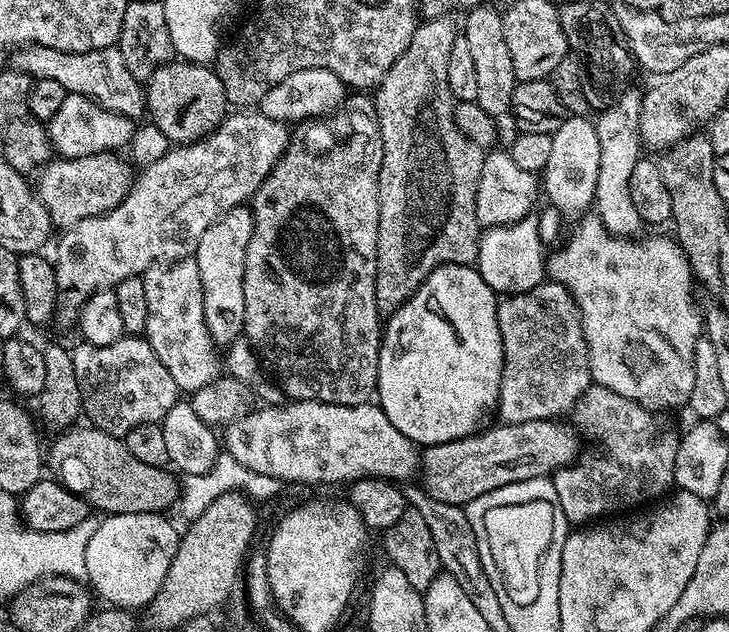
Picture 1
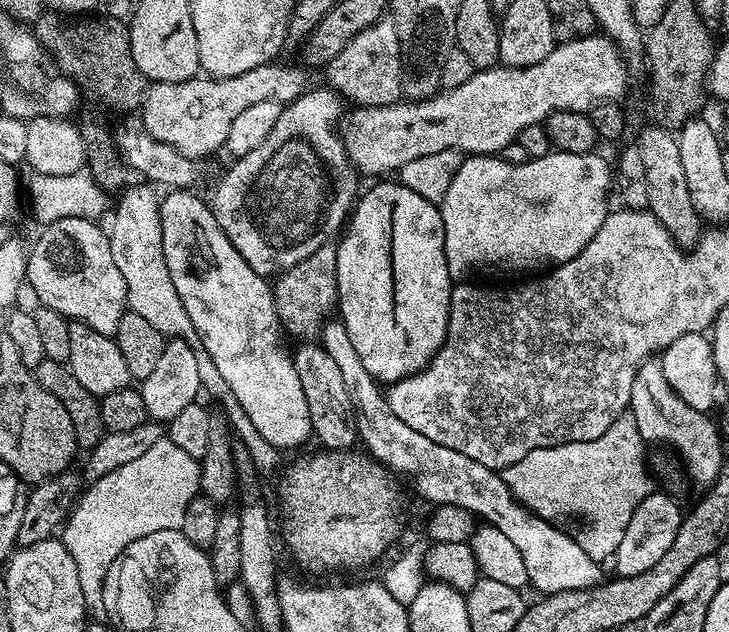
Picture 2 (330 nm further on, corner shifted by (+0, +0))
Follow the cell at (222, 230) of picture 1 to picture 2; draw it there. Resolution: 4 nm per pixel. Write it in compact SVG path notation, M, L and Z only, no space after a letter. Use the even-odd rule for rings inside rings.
M321 86L313 92L312 89L306 90L297 100L283 105L278 114L278 122L274 122L274 130L270 130L267 138L256 149L250 150L250 154L231 161L232 169L221 178L216 193L210 199L210 207L218 218L218 226L222 226L234 250L246 258L250 270L259 276L275 277L281 270L292 268L314 254L314 250L325 247L331 241L328 239L341 231L353 207L351 176L354 176L354 172L334 129L334 119L342 112L340 104L341 97L331 88Z

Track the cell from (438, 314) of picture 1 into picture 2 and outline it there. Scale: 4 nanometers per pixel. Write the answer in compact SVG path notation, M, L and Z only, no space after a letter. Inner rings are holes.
M384 182L373 183L376 185L355 201L354 211L339 237L340 244L335 245L336 285L338 316L346 326L346 334L350 334L350 342L354 342L358 358L362 358L362 366L381 385L391 386L427 368L444 345L454 278L446 262L439 207L404 184L380 183Z

